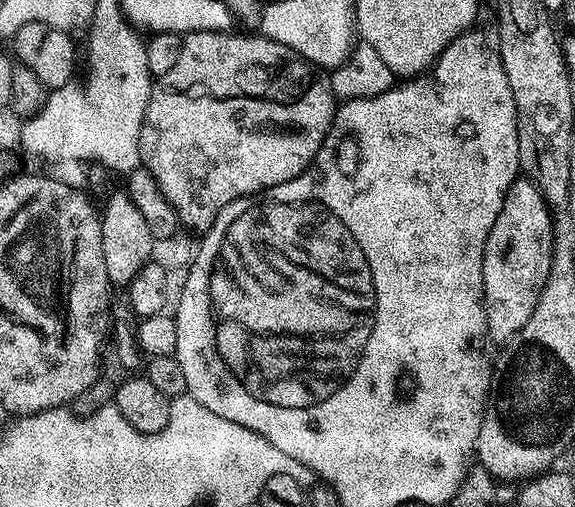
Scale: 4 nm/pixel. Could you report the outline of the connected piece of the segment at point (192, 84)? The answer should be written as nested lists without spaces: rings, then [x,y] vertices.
[[[190,31],[182,38],[182,53],[178,53],[178,61],[170,68],[170,73],[159,76],[153,82],[152,92],[149,93],[149,101],[145,107],[144,120],[141,123],[140,162],[143,170],[150,172],[154,177],[166,201],[170,201],[170,205],[176,210],[177,220],[183,226],[185,223],[190,230],[203,233],[211,229],[220,210],[236,199],[256,195],[274,185],[298,178],[316,160],[318,149],[328,136],[328,130],[336,116],[337,106],[338,100],[332,91],[329,72],[314,66],[309,59],[303,59],[298,53],[294,53],[294,49],[255,33]]]

